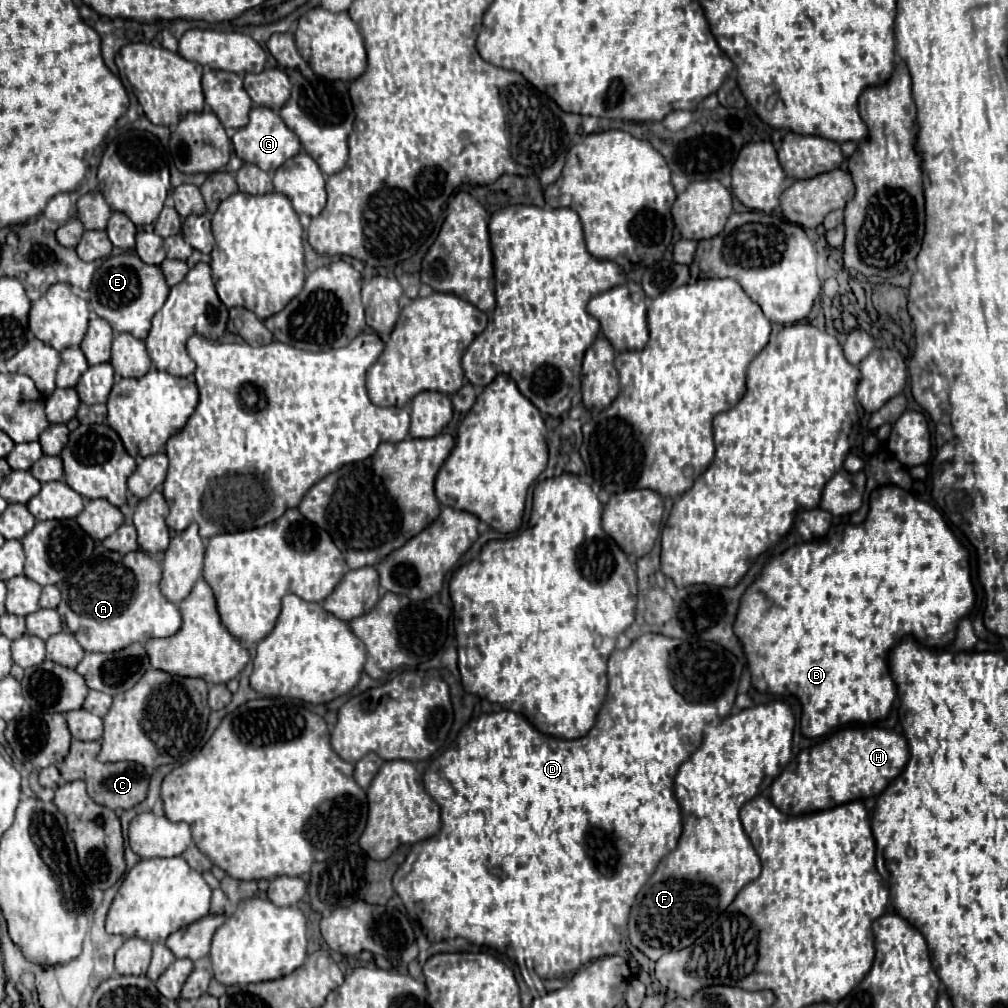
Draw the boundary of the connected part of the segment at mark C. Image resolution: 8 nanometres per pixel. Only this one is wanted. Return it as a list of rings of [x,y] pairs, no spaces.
[[[75,740],[71,746],[71,752],[67,754],[67,758],[61,764],[61,776],[71,782],[71,780],[83,780],[87,784],[87,792],[89,796],[101,804],[101,806],[109,806],[109,808],[123,808],[129,810],[133,806],[137,806],[139,802],[143,802],[147,798],[147,790],[149,790],[149,776],[145,772],[145,768],[141,764],[135,762],[115,762],[115,764],[101,764],[97,760],[101,744],[99,742],[81,742]]]

